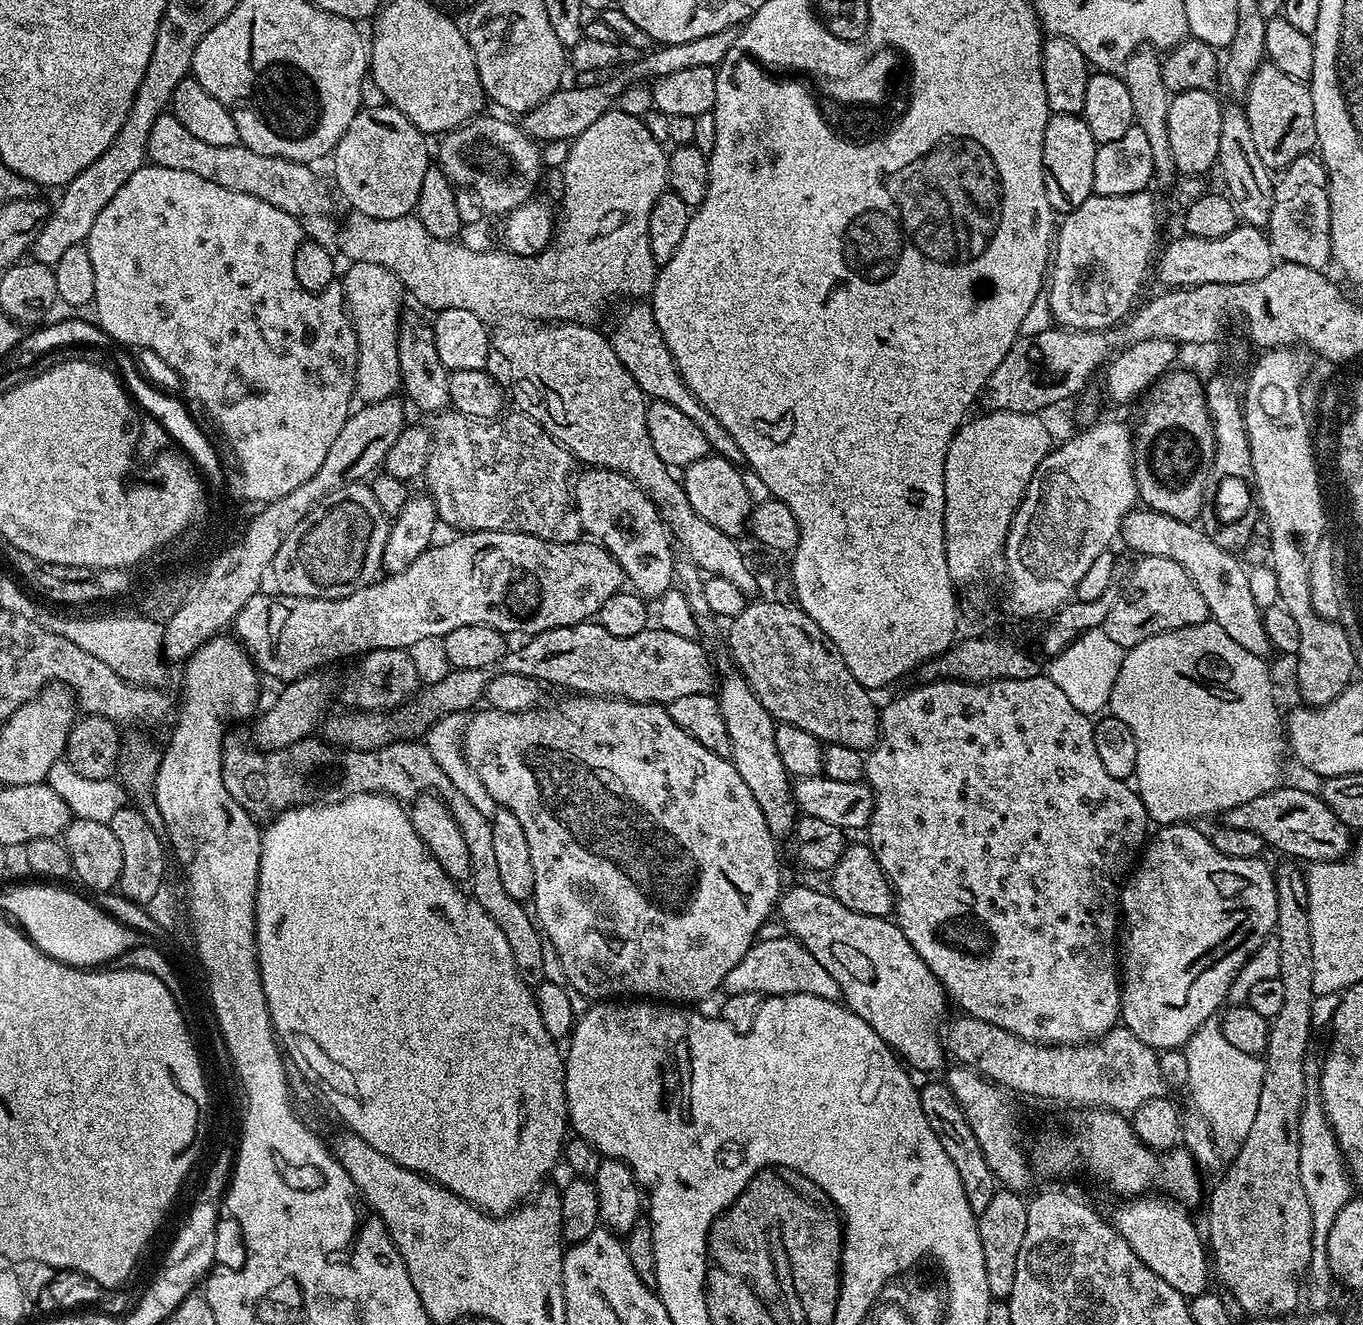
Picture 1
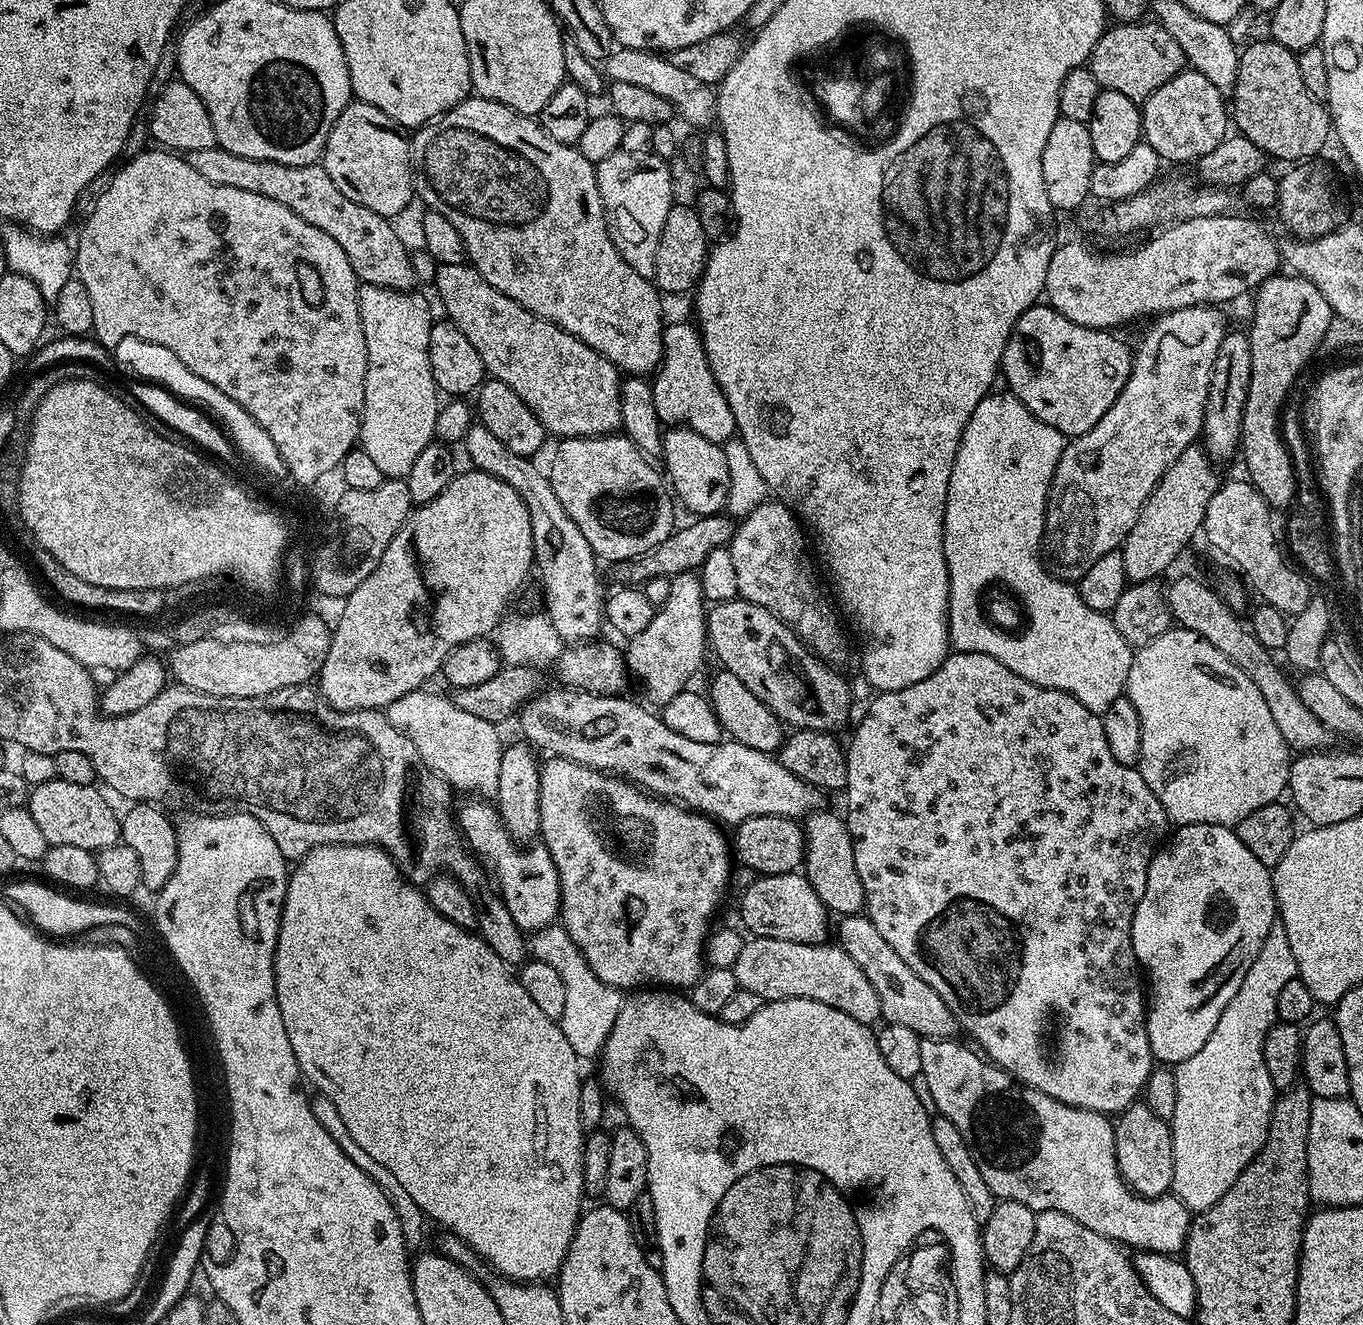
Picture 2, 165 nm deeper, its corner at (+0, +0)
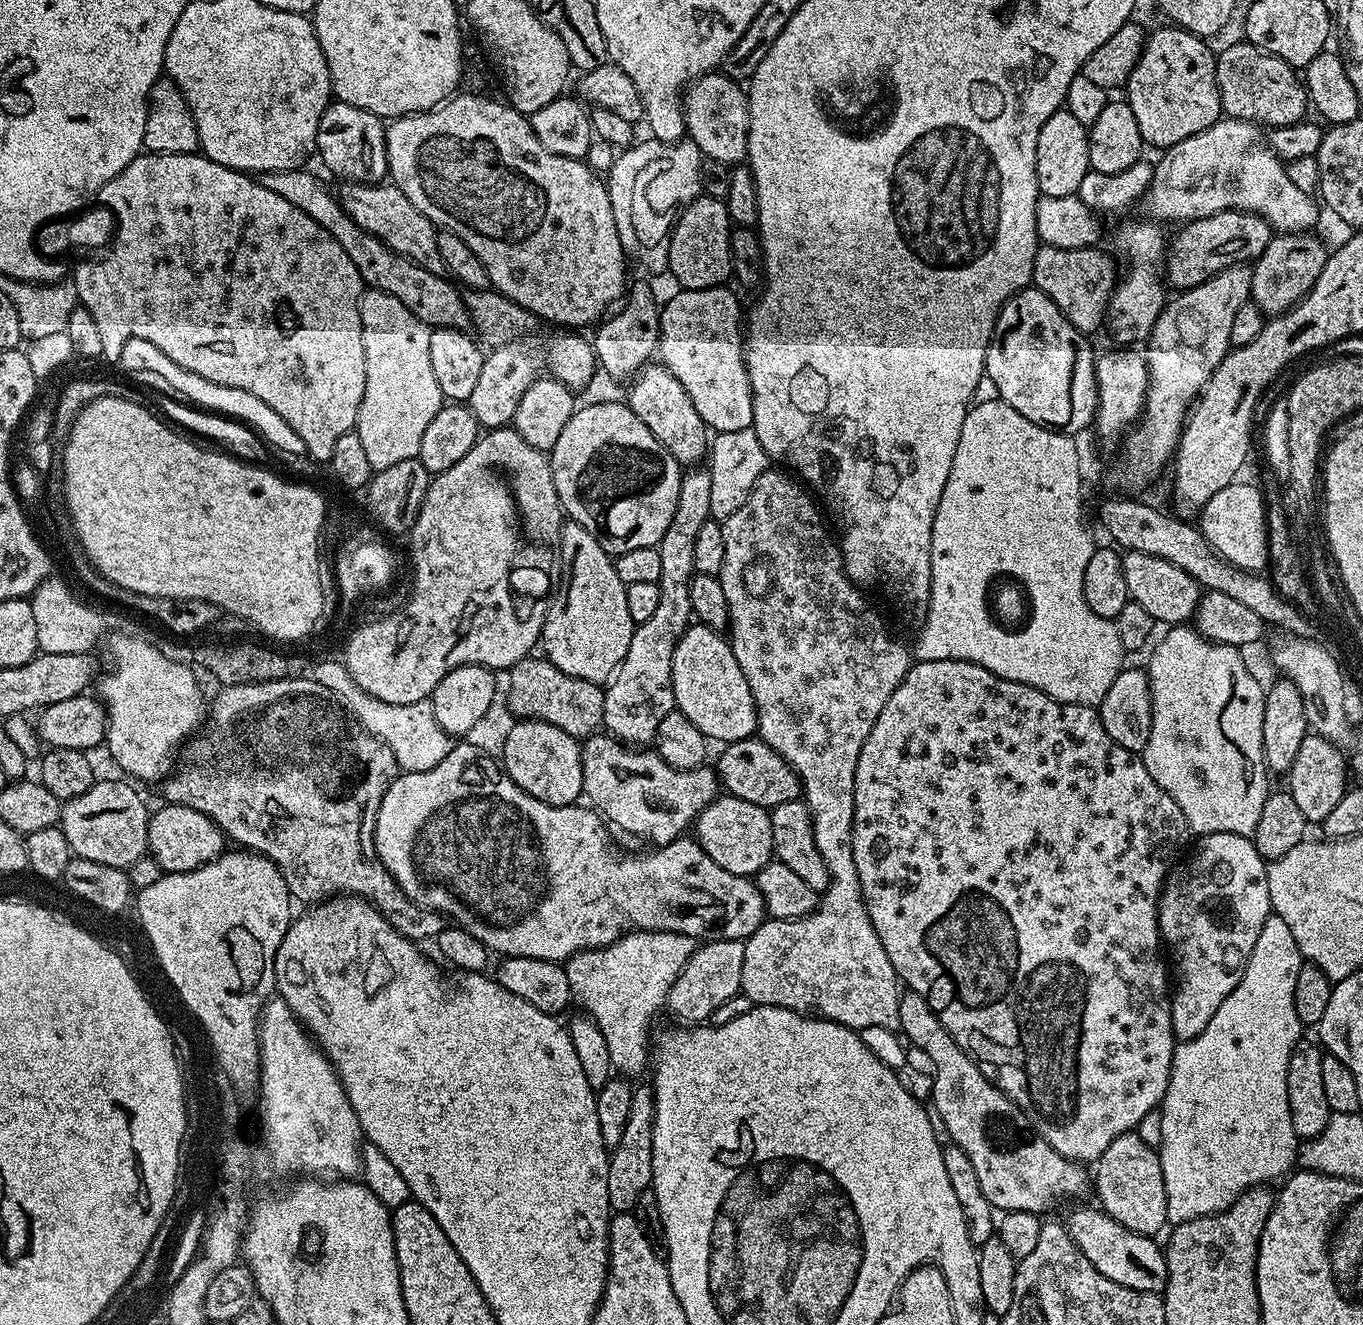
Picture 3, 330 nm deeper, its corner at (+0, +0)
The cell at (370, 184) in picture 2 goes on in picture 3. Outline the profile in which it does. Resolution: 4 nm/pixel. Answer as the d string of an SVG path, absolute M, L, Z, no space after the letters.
M339 102L329 103L328 109L322 114L318 122L316 135L316 152L320 160L336 176L341 176L341 181L354 184L379 184L388 176L388 159L386 158L386 124L379 116L372 112L362 110L358 106L350 106Z

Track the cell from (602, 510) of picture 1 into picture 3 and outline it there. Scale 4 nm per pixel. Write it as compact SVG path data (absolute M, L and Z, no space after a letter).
M604 400L601 404L588 404L585 408L584 405L577 407L570 422L566 422L566 426L562 429L562 435L558 438L558 442L554 442L550 453L550 463L559 507L563 511L565 508L572 515L569 517L575 523L583 526L590 534L594 534L596 541L613 557L626 554L626 550L642 550L642 546L654 548L659 545L662 534L666 534L666 526L670 526L670 518L674 518L674 506L678 506L682 465L666 451L662 442L658 442L658 438L654 438L654 434L650 434L650 426L646 426L646 422L642 422L642 418L638 418L638 414L634 414L634 410L630 410L627 403L620 401L619 404L616 400Z

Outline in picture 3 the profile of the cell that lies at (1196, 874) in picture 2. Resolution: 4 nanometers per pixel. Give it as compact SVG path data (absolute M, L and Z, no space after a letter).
M1219 832L1199 837L1195 844L1191 849L1192 857L1177 863L1168 873L1164 889L1160 892L1160 903L1156 905L1160 939L1166 945L1174 973L1172 1029L1177 1041L1192 1040L1206 1030L1206 1022L1214 1018L1214 1010L1218 1010L1218 1006L1226 1002L1226 994L1238 986L1244 968L1250 962L1250 954L1254 954L1254 942L1258 942L1262 926L1273 915L1268 864L1249 837Z

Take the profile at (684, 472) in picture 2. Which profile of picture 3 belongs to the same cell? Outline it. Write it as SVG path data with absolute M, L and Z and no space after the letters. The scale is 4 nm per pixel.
M649 362L641 368L638 376L633 377L632 390L626 397L626 403L646 426L650 426L650 434L662 442L662 446L671 454L682 466L696 466L707 457L710 451L710 429L704 425L702 418L698 418L698 410L694 410L694 402L690 402L690 394L686 394L682 384L664 368L659 362Z

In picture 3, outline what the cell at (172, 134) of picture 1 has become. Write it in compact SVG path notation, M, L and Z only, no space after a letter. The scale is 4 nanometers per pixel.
M291 168L281 172L262 172L258 179L262 186L266 186L266 190L274 190L274 194L286 198L290 206L302 210L302 214L310 214L314 222L321 224L340 243L342 250L350 254L350 262L354 262L360 279L368 288L377 288L398 298L402 306L406 306L406 310L414 314L414 318L426 322L431 329L464 330L469 327L468 307L464 304L464 296L461 291L459 293L456 290L457 285L451 279L436 276L412 260L391 252L378 237L362 230L362 226L358 226L358 222L354 222L354 218L344 212L335 191L331 192L314 173L308 171L304 168Z

